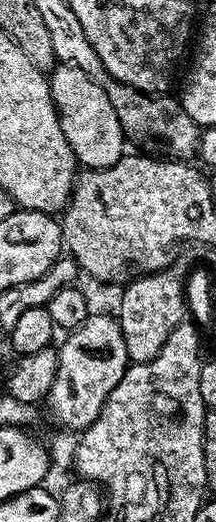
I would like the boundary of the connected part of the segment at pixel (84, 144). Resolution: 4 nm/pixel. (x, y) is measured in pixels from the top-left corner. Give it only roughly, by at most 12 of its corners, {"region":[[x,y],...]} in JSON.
{"region":[[70,63],[47,78],[78,164],[107,169],[127,136],[104,86]]}

